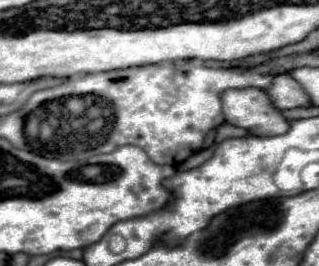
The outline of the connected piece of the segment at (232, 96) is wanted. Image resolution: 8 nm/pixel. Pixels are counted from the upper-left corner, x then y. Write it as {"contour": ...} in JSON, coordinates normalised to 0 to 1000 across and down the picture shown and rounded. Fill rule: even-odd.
{"contour":[[[721,335],[696,350],[696,395],[702,395],[708,462],[771,485],[777,508],[859,515],[909,485],[909,447],[897,447],[871,410],[859,410],[859,395],[846,395],[846,365],[834,365],[821,335]]]}

